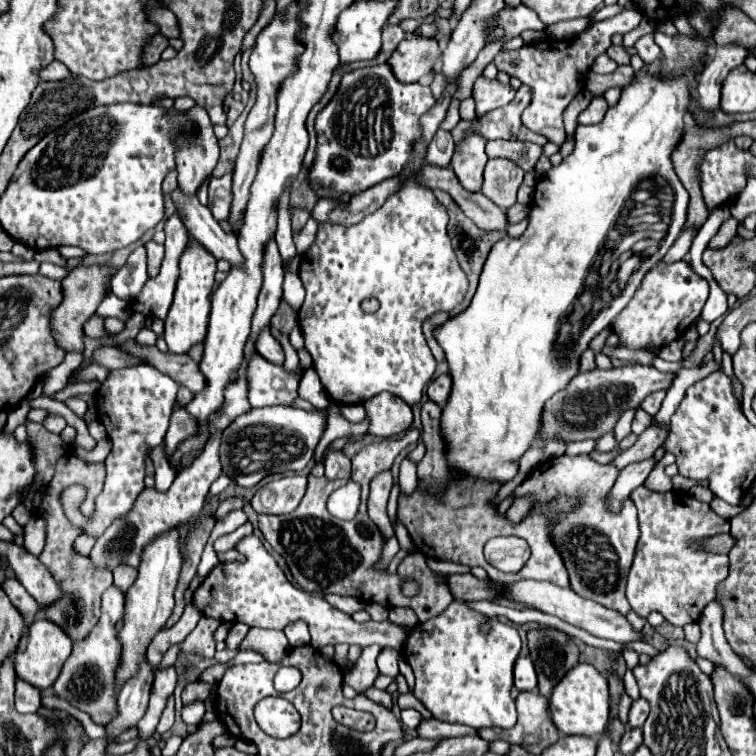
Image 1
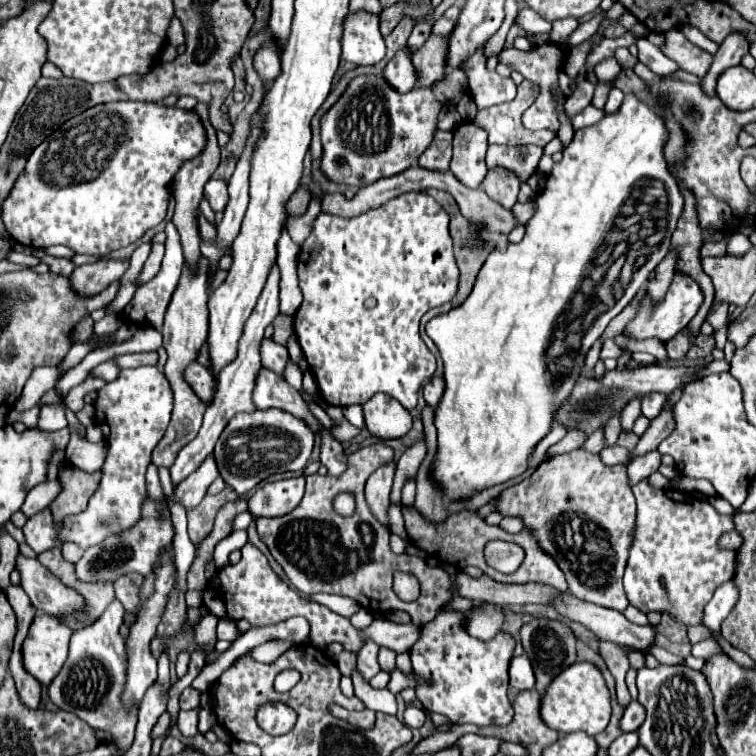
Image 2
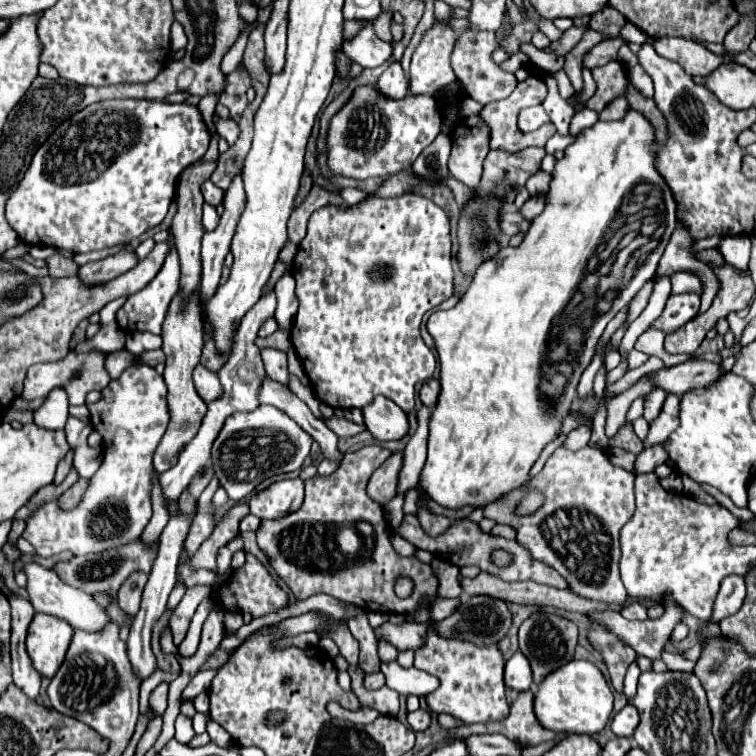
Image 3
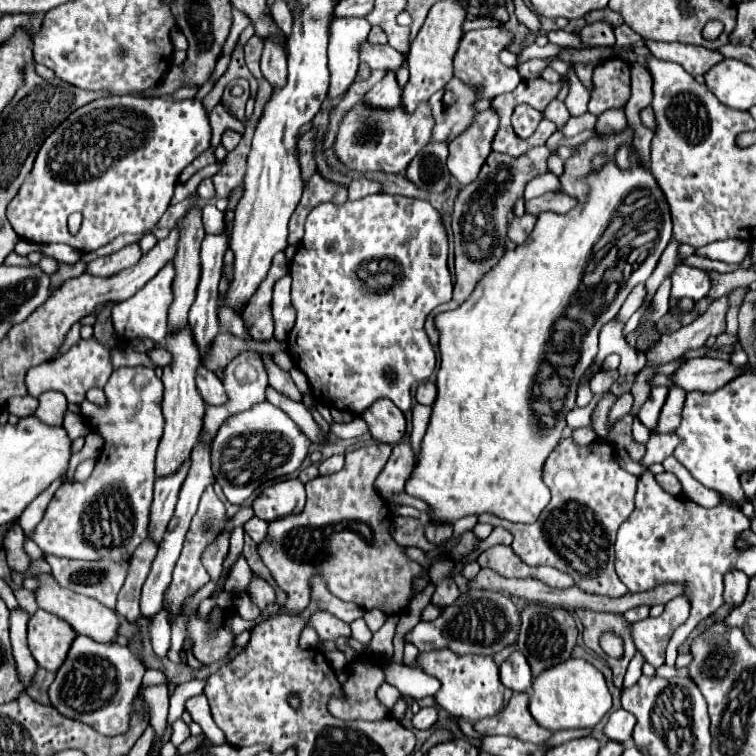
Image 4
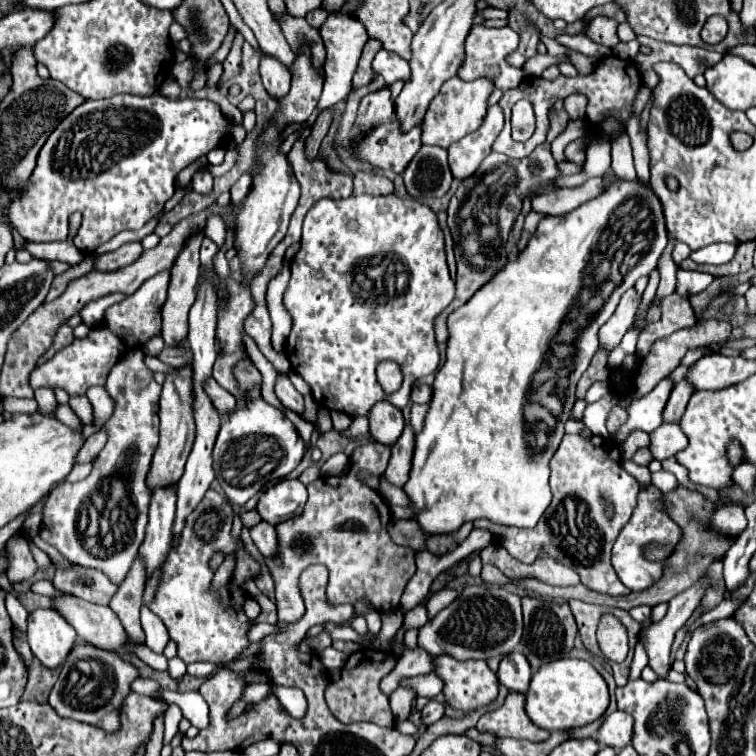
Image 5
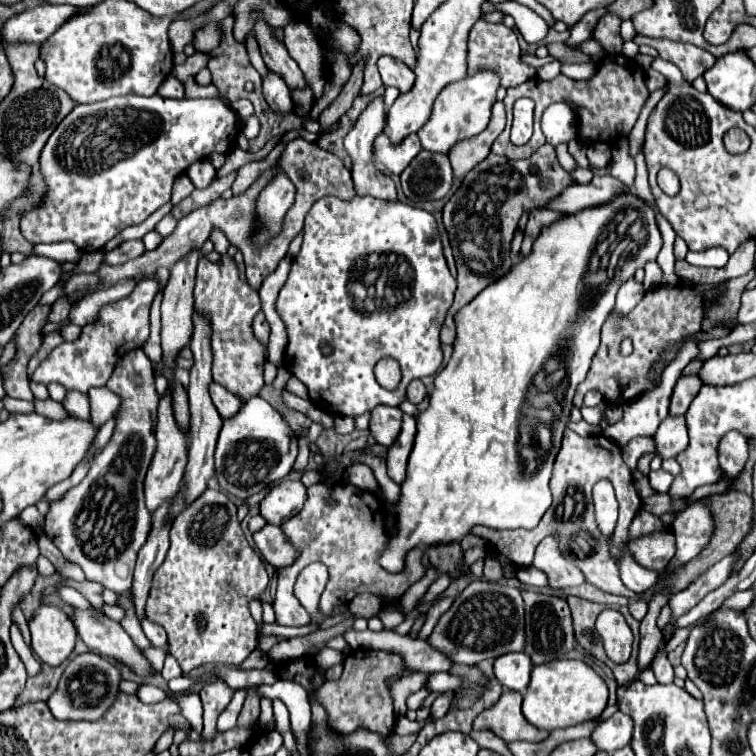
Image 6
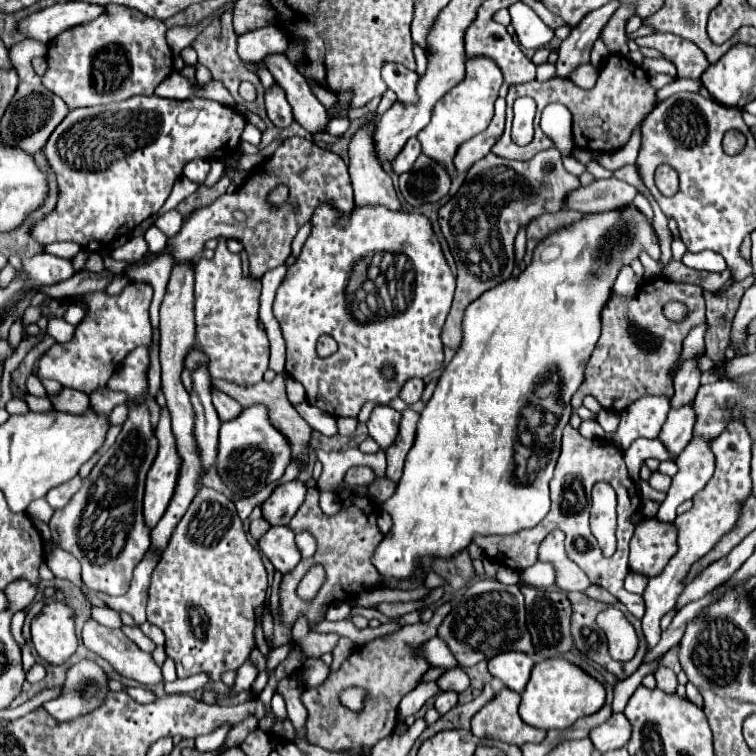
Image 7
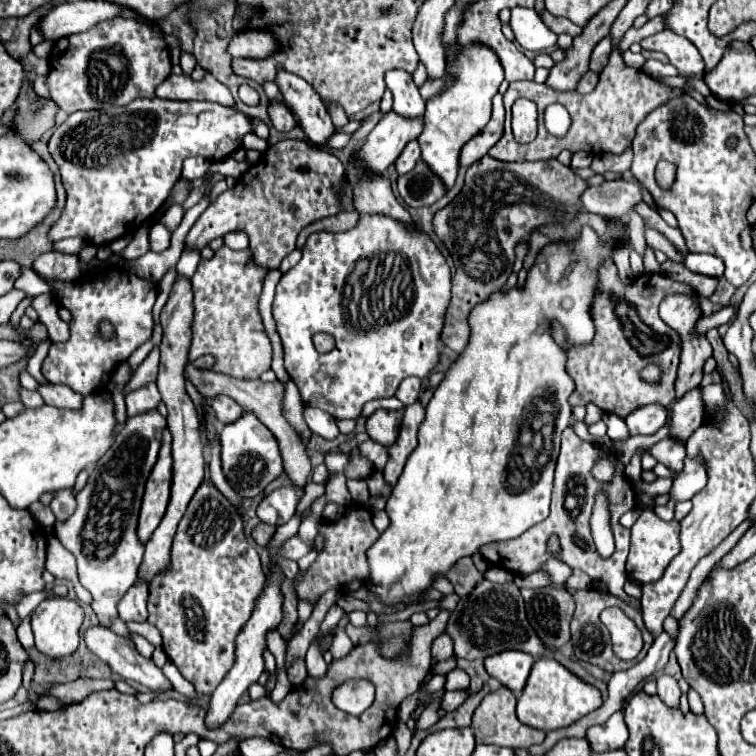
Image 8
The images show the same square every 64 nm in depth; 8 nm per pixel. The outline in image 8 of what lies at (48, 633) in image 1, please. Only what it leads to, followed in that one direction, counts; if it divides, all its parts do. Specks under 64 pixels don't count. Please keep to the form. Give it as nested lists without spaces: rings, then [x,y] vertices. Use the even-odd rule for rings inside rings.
[[[46,598],[30,616],[30,626],[38,652],[64,658],[78,648],[80,626],[84,610],[76,600],[70,598]]]

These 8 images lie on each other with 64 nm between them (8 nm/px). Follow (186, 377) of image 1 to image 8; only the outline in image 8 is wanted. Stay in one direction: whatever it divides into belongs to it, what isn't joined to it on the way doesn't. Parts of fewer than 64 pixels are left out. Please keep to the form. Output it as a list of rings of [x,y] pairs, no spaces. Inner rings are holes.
[[[216,396],[216,400],[212,400],[212,410],[216,412],[216,418],[222,424],[232,424],[244,414],[244,410],[228,396]]]

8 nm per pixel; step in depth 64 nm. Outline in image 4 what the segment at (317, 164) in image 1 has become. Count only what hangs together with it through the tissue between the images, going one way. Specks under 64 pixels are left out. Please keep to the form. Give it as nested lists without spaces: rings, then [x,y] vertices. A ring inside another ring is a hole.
[[[358,102],[354,110],[350,110],[338,130],[334,150],[336,156],[358,172],[392,172],[404,174],[410,160],[428,144],[428,136],[432,134],[432,116],[428,104],[420,104],[412,116],[404,112],[400,106],[396,112],[368,112],[364,102]]]

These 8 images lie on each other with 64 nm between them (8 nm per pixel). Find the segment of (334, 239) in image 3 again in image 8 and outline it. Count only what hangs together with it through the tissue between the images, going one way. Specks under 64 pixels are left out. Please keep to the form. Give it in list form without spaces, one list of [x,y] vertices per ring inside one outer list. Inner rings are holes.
[[[360,216],[358,226],[348,230],[348,232],[316,232],[310,234],[306,244],[304,244],[304,258],[300,260],[300,264],[296,264],[296,268],[288,270],[278,286],[276,286],[276,296],[274,296],[274,304],[272,304],[272,314],[276,320],[276,328],[284,346],[284,368],[290,376],[290,380],[298,386],[300,398],[304,406],[314,406],[320,408],[324,412],[328,412],[334,418],[358,418],[362,414],[362,408],[368,400],[376,400],[376,398],[390,398],[394,396],[394,392],[398,390],[400,382],[408,376],[418,376],[418,378],[426,378],[434,366],[438,364],[438,346],[440,346],[440,332],[442,332],[442,324],[444,324],[444,308],[448,308],[448,300],[450,300],[450,288],[452,288],[452,278],[450,278],[450,268],[444,260],[444,256],[440,254],[440,250],[436,248],[436,244],[422,234],[418,228],[404,228],[400,224],[396,224],[396,220],[388,220],[388,216]],[[316,332],[326,332],[330,336],[334,336],[336,346],[332,352],[328,354],[318,354],[314,344],[312,344],[312,336]]]

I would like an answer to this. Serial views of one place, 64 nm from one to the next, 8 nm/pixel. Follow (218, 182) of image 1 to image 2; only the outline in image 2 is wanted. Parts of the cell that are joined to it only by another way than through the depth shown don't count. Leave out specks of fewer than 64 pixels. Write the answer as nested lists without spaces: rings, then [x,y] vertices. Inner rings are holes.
[[[208,180],[204,186],[204,198],[210,202],[214,212],[222,212],[228,202],[228,190],[224,180]]]

